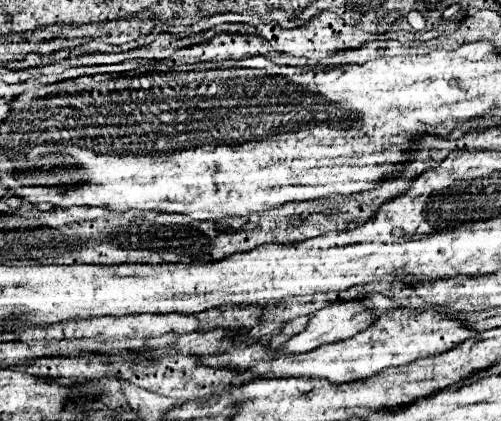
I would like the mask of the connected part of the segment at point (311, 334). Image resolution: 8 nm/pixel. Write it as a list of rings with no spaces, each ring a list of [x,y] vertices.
[[[340,301],[332,303],[318,313],[314,313],[308,321],[308,327],[290,337],[278,351],[284,353],[304,353],[314,351],[324,343],[338,343],[350,339],[352,335],[364,331],[376,315],[364,307],[362,301]]]

